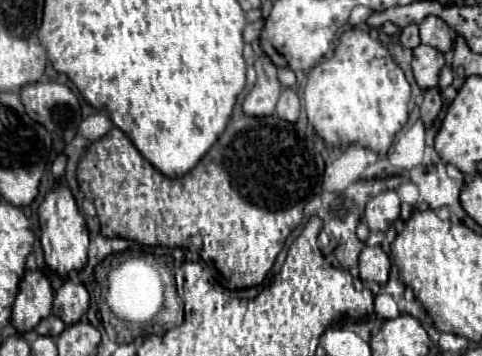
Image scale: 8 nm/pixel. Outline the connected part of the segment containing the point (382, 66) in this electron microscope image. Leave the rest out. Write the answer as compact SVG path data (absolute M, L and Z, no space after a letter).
M349 28L339 36L339 44L335 48L333 58L319 62L307 78L305 86L305 110L307 118L317 130L317 134L331 146L341 146L341 144L361 144L377 154L387 154L395 134L407 124L407 114L409 114L409 100L411 100L411 90L405 80L403 70L393 62L389 52L379 40L373 40L367 30L363 28Z

